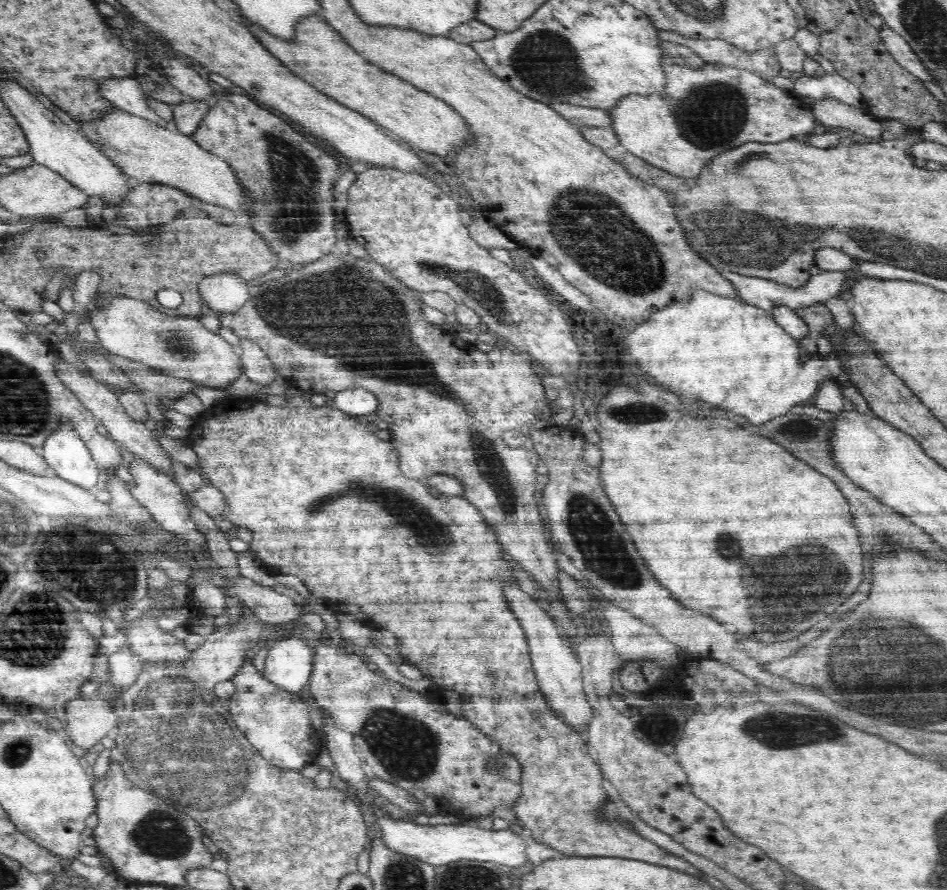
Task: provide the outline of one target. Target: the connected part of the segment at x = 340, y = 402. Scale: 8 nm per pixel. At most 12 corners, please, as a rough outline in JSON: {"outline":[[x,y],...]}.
{"outline":[[362,388],[330,395],[328,403],[352,416],[376,412],[376,395]]}

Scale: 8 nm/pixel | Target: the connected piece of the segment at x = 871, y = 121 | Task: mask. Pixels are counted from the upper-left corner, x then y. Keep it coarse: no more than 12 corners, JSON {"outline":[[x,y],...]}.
{"outline":[[833,99],[808,100],[828,129],[880,140],[880,121]]}

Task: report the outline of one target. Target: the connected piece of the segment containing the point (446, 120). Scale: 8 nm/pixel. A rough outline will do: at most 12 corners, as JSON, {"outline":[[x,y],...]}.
{"outline":[[320,15],[244,24],[294,75],[408,147],[464,144],[448,103],[366,60]]}

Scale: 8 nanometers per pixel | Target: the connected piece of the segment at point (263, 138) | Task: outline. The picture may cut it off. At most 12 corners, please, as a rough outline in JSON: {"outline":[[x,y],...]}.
{"outline":[[244,95],[190,136],[294,267],[333,252],[338,160]]}

